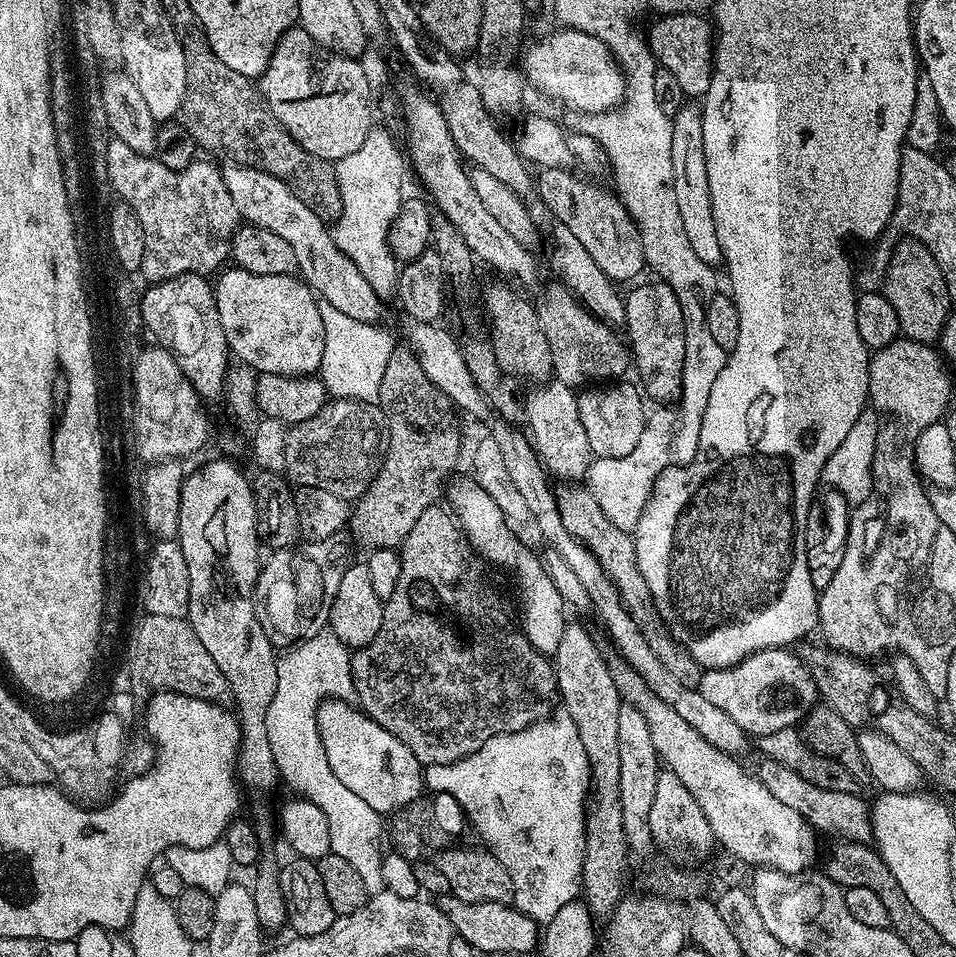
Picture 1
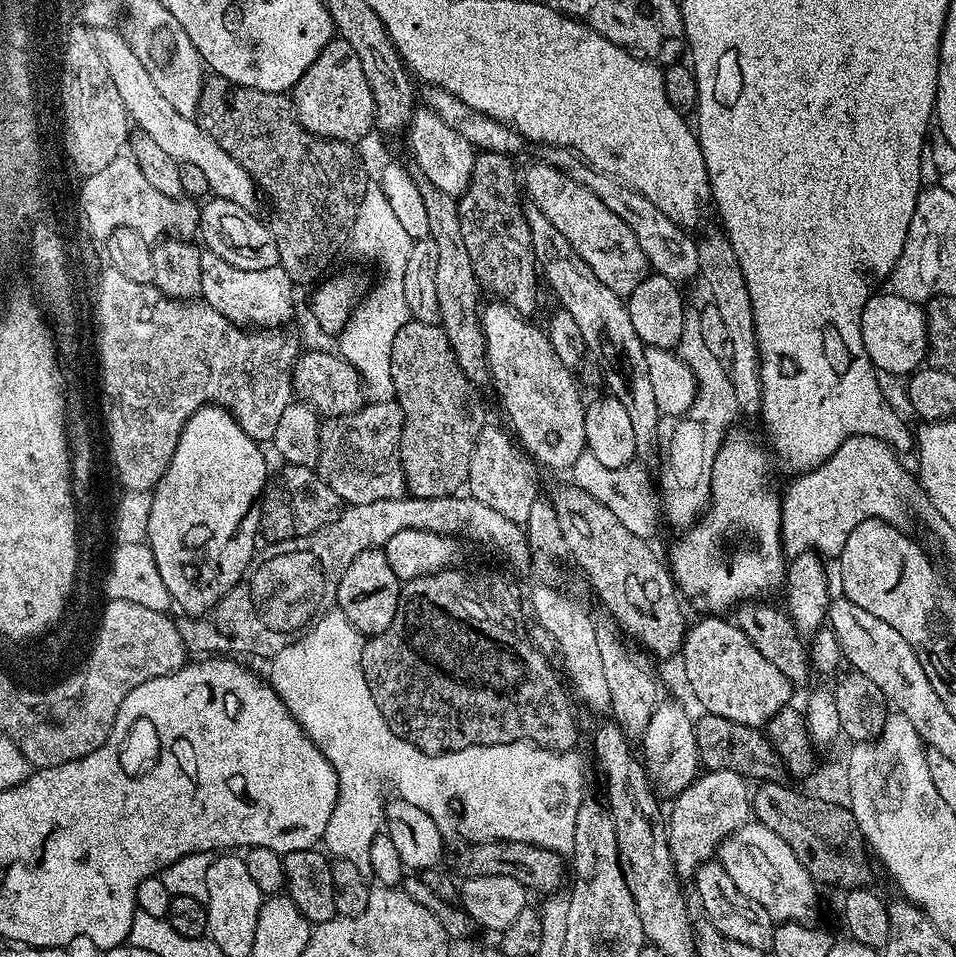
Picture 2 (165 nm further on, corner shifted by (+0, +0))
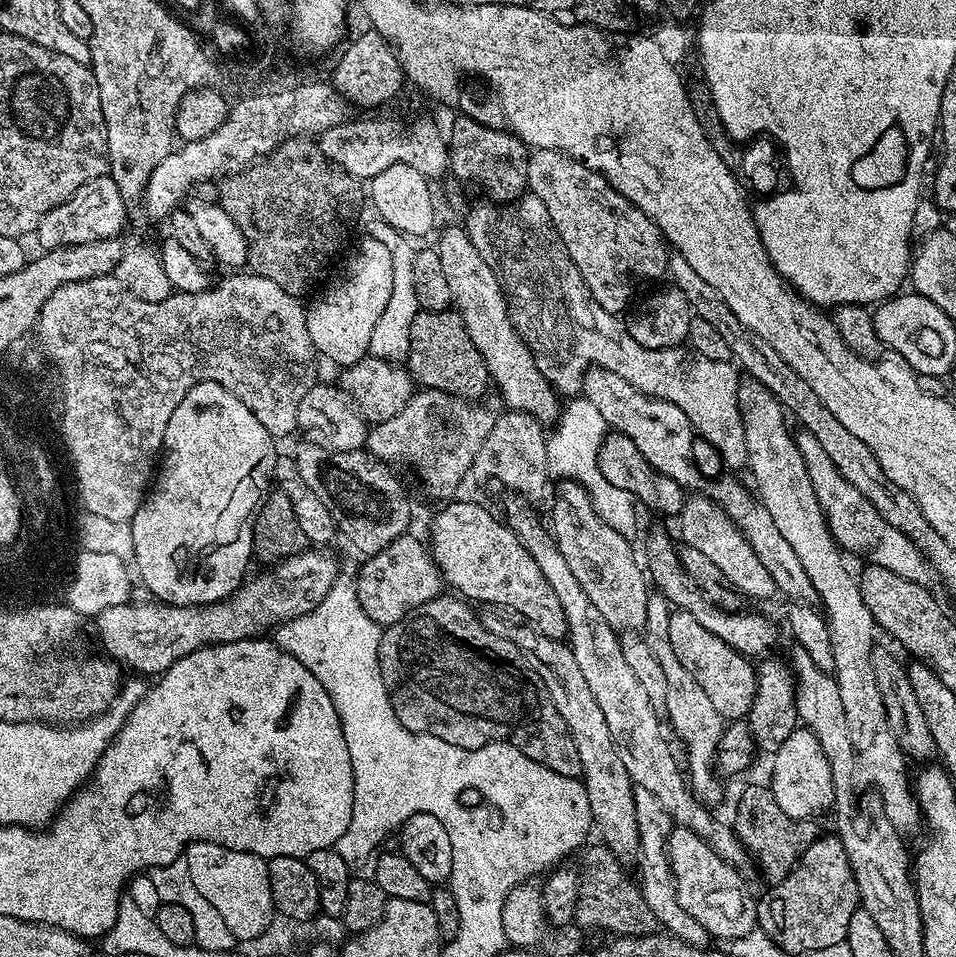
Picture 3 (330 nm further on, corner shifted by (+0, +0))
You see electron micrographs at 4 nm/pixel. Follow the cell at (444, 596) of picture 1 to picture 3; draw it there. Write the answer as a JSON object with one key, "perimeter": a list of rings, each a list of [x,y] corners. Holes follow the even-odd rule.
{"perimeter":[[[441,594],[430,602],[422,602],[422,606],[410,610],[401,620],[387,625],[380,633],[378,662],[382,670],[382,682],[386,682],[386,690],[390,694],[390,702],[394,706],[394,714],[398,718],[398,722],[402,722],[402,726],[406,730],[442,738],[442,742],[450,742],[454,746],[463,748],[481,748],[493,742],[512,744],[518,750],[522,750],[522,754],[526,754],[526,758],[534,758],[534,762],[538,762],[558,774],[579,777],[580,759],[578,758],[578,749],[574,747],[574,738],[570,734],[566,722],[562,722],[562,714],[558,714],[542,678],[538,678],[535,670],[524,661],[524,655],[518,650],[518,646],[514,646],[514,642],[510,642],[506,638],[486,630],[486,626],[482,626],[477,609],[469,601],[456,594],[448,595],[452,596]]]}

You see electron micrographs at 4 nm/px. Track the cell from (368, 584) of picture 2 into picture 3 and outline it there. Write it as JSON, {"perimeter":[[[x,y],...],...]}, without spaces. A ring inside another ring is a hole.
{"perimeter":[[[412,535],[394,538],[394,542],[382,550],[371,553],[360,568],[360,576],[355,577],[358,602],[362,602],[366,614],[381,626],[398,622],[407,612],[422,606],[422,602],[430,602],[441,595],[442,577],[432,560],[429,545]]]}

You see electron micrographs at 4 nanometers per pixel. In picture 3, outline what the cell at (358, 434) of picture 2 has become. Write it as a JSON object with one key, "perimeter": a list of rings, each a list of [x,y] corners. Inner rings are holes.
{"perimeter":[[[420,388],[413,391],[410,402],[406,402],[406,406],[402,406],[394,418],[386,418],[386,422],[369,427],[367,451],[377,460],[401,460],[409,464],[434,499],[439,502],[451,501],[459,493],[456,491],[464,475],[473,471],[478,450],[500,417],[499,407],[484,403],[451,396],[442,390]]]}

